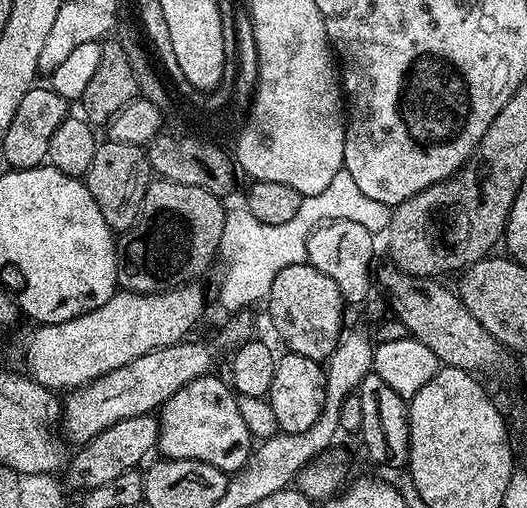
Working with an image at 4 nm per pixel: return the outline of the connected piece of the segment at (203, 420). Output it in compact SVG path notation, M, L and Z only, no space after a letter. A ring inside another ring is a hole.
M209 374L182 386L159 409L158 448L169 460L201 460L218 470L233 474L248 460L254 437L242 420L238 397L227 383Z

